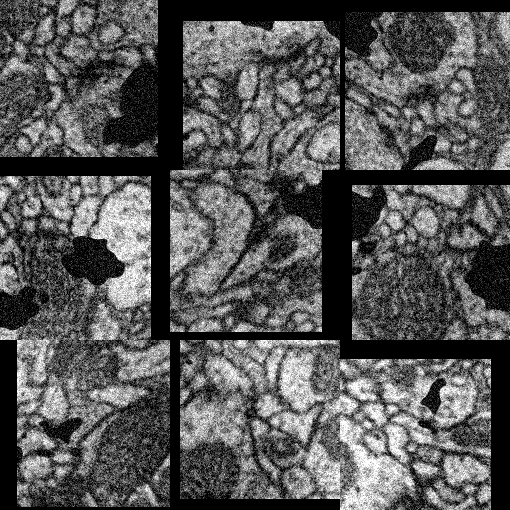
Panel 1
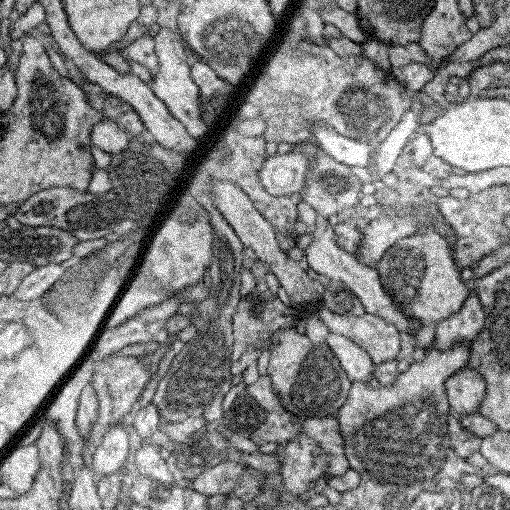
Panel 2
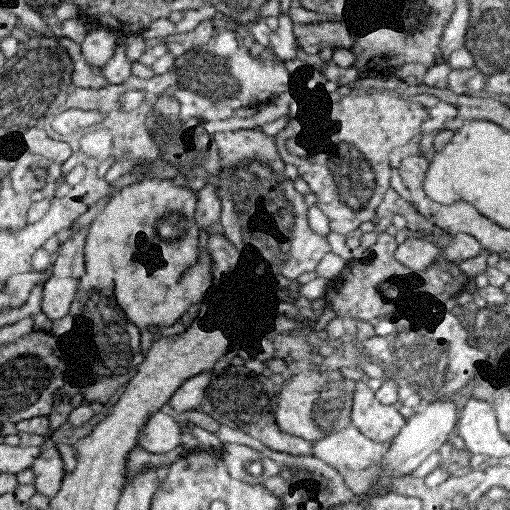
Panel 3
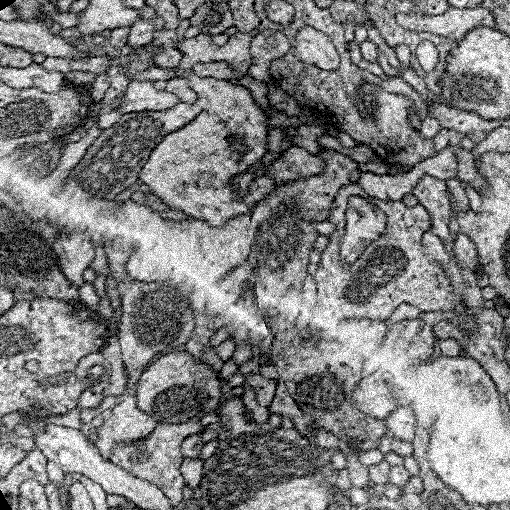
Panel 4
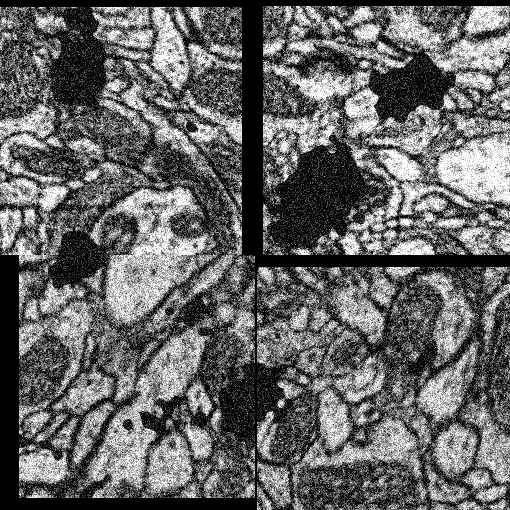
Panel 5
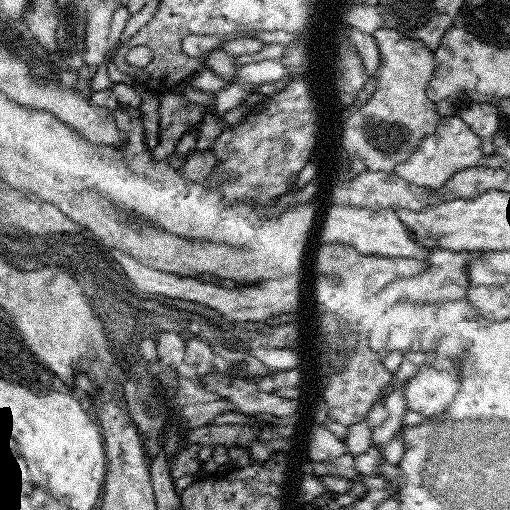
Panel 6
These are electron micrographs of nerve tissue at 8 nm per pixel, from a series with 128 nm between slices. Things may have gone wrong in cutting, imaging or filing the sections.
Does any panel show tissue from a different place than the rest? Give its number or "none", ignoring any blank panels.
6

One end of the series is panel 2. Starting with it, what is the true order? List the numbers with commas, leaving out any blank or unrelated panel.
2, 5, 3, 4, 1

